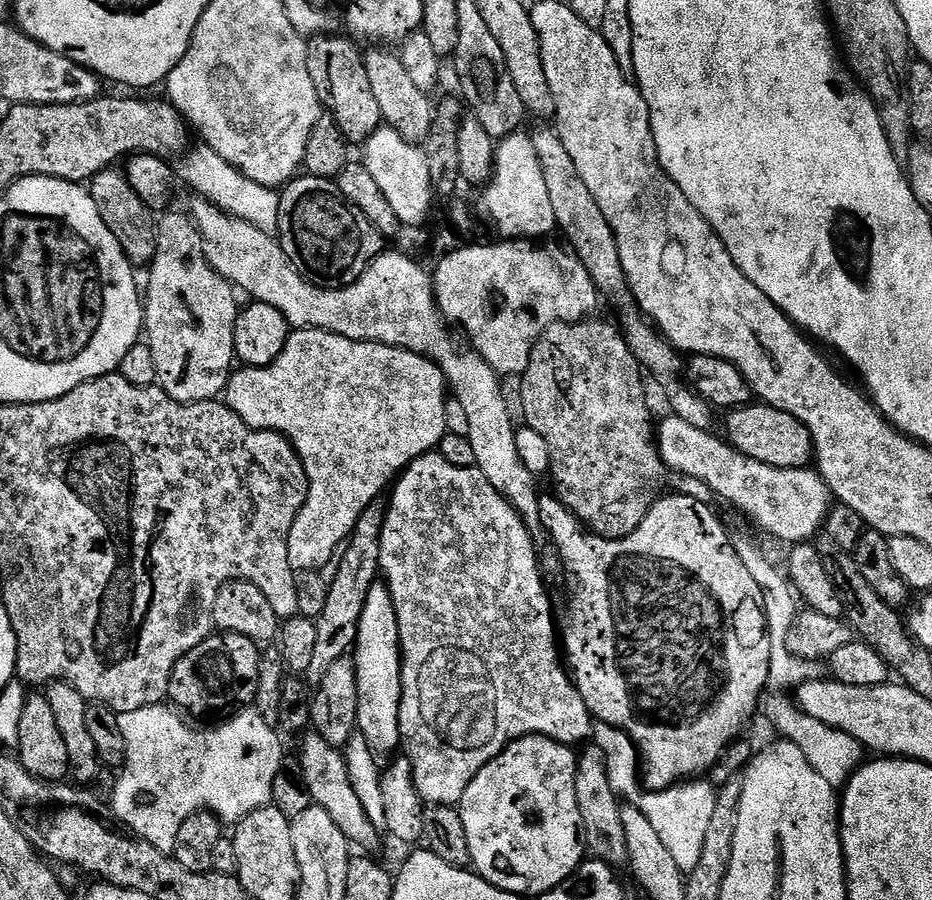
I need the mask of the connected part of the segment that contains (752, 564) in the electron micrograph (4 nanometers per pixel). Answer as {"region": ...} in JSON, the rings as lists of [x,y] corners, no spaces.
{"region":[[[738,534],[733,535],[732,545],[738,554],[738,558],[742,558],[742,566],[746,566],[746,570],[750,570],[750,574],[754,577],[754,582],[758,582],[758,586],[764,592],[764,613],[766,614],[766,622],[768,623],[768,637],[772,643],[770,674],[768,675],[769,685],[773,689],[776,687],[792,690],[808,680],[817,679],[817,661],[803,660],[800,656],[795,656],[790,647],[790,633],[796,624],[798,615],[798,607],[796,608],[798,597],[787,575],[781,569],[779,572],[768,561],[767,554],[750,537],[738,536]]]}

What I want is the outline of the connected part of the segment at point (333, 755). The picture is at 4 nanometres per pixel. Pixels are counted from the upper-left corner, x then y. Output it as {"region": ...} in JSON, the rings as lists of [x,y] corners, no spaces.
{"region":[[[315,732],[303,735],[300,746],[299,771],[304,778],[304,784],[308,787],[313,803],[330,814],[335,825],[342,830],[342,834],[351,845],[360,847],[361,851],[368,854],[376,854],[380,848],[381,831],[370,822],[361,805],[354,786],[350,781],[349,768],[345,755],[335,746],[326,742]]]}

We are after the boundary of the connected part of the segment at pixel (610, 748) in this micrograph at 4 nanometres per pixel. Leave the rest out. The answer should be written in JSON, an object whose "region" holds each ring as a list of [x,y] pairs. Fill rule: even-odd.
{"region":[[[596,722],[592,725],[590,740],[595,747],[602,750],[602,754],[606,754],[612,789],[631,807],[646,814],[650,826],[658,830],[658,838],[662,838],[662,843],[666,850],[670,850],[674,862],[678,862],[681,872],[692,872],[694,866],[698,866],[698,858],[702,858],[702,846],[706,842],[706,830],[714,814],[717,789],[711,783],[708,785],[707,779],[693,778],[673,784],[663,792],[646,790],[642,783],[640,753],[637,752],[635,741],[627,733],[613,725]]]}

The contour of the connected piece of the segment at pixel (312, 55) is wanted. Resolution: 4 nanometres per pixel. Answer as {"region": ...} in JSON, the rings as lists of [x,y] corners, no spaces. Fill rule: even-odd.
{"region":[[[321,34],[311,37],[307,41],[310,79],[314,82],[314,90],[318,90],[318,98],[323,111],[335,118],[336,125],[342,130],[345,141],[349,145],[360,146],[381,127],[380,111],[378,110],[378,102],[374,98],[374,90],[370,90],[370,74],[364,65],[365,53],[360,52],[361,45],[347,35],[344,35],[345,37],[336,35]]]}

